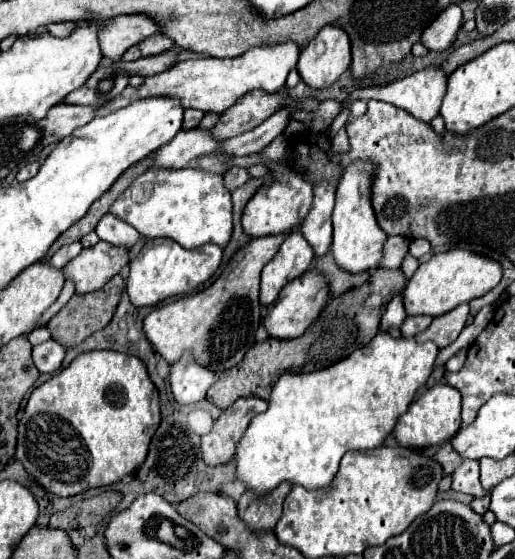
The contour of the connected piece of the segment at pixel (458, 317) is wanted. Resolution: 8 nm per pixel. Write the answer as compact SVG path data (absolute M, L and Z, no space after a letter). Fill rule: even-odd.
M462 303L456 309L436 317L430 327L426 331L422 331L420 335L416 335L414 339L418 343L422 341L434 341L438 347L448 347L452 341L456 341L456 337L460 335L460 331L464 329L468 319L468 305Z

